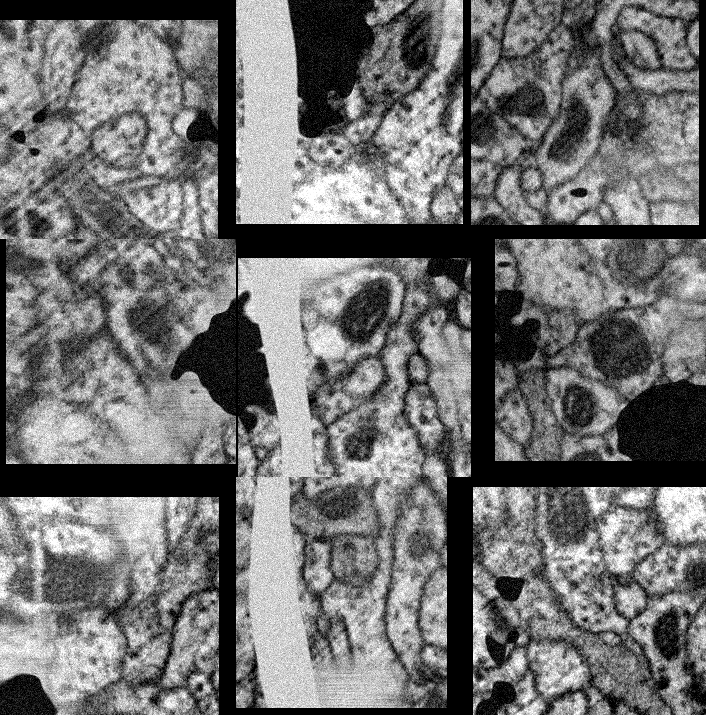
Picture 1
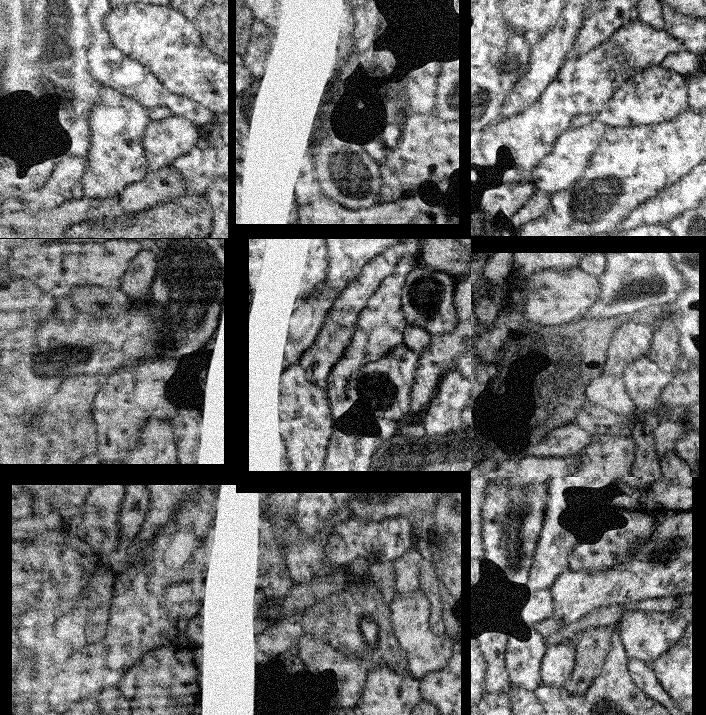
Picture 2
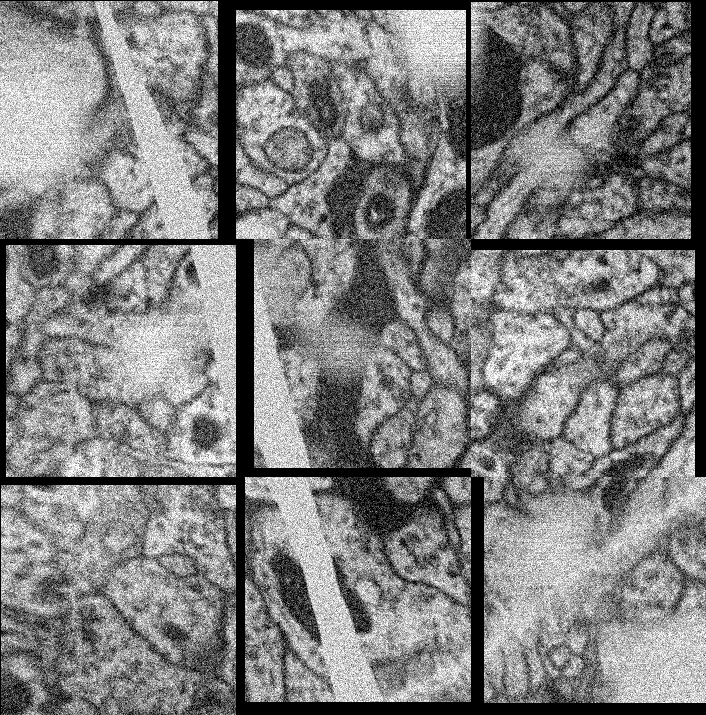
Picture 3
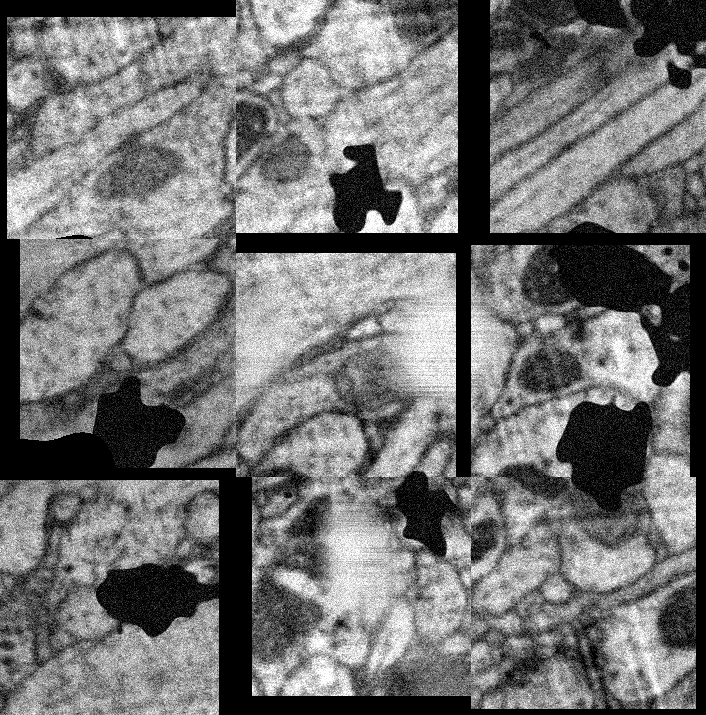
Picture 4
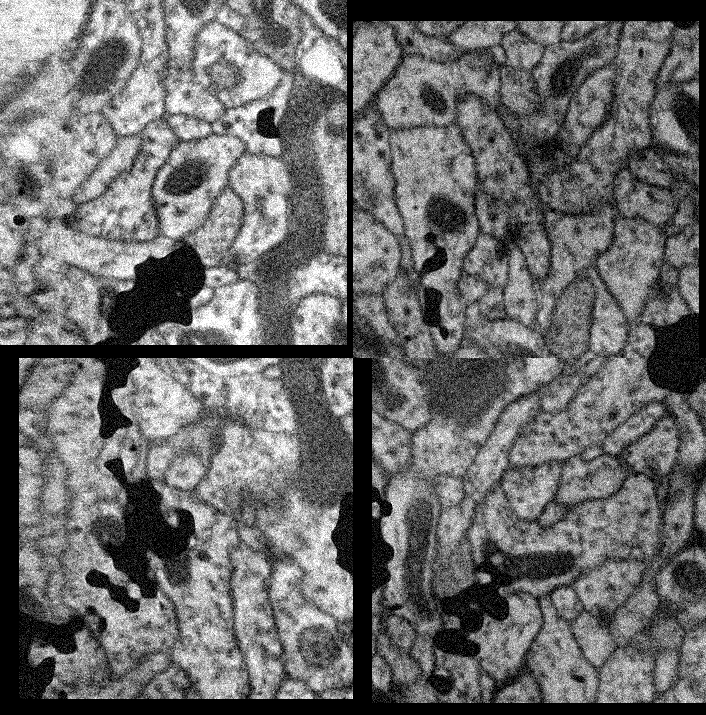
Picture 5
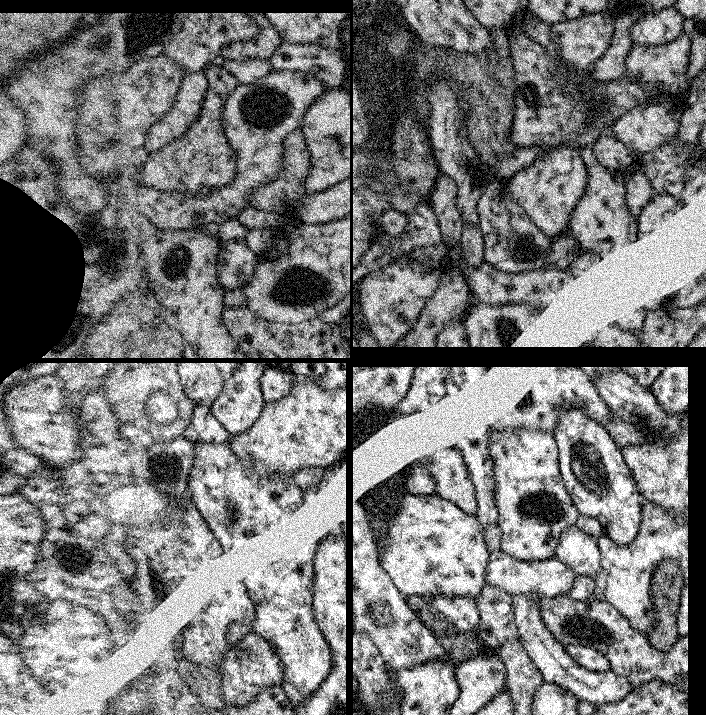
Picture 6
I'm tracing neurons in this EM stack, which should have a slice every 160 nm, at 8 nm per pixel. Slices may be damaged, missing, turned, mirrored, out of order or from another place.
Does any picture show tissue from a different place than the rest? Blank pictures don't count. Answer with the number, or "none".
4

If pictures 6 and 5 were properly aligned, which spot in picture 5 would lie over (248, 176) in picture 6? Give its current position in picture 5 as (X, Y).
(178, 234)

